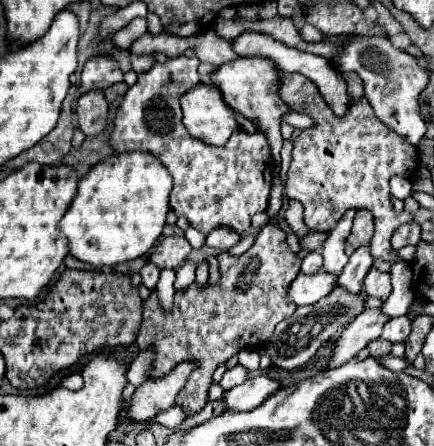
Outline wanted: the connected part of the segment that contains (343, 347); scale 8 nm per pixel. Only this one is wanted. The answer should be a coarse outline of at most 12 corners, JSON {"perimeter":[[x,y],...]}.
{"perimeter":[[380,308],[364,310],[336,338],[330,368],[352,360],[388,322]]}

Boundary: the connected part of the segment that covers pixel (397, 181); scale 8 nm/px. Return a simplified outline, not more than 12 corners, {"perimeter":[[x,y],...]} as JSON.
{"perimeter":[[394,176],[390,180],[390,194],[406,200],[412,192],[410,180]]}

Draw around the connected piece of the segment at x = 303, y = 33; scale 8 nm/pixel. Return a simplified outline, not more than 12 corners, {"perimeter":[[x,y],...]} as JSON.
{"perimeter":[[312,24],[300,28],[300,38],[306,42],[320,42],[324,34]]}

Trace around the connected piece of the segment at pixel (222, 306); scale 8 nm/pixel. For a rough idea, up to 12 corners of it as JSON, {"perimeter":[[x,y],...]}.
{"perimeter":[[276,224],[216,258],[222,280],[144,302],[152,378],[198,360],[176,398],[204,408],[212,374],[296,306],[300,272]]}

